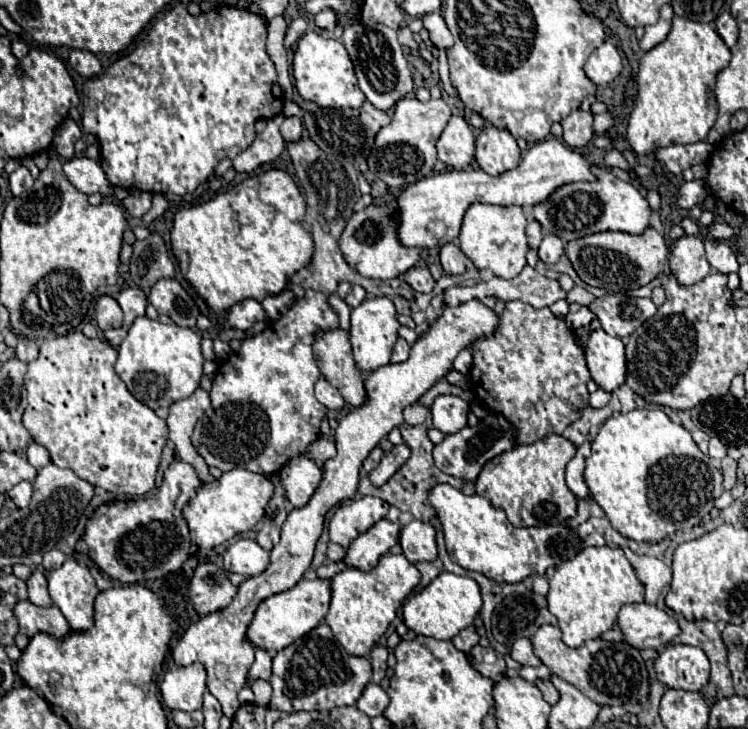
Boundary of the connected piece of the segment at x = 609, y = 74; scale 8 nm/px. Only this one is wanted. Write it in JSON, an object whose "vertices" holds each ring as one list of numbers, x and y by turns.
{"vertices":[[609,41,597,47,585,63,585,73,595,85,607,85,615,81,621,71,623,71,623,55]]}

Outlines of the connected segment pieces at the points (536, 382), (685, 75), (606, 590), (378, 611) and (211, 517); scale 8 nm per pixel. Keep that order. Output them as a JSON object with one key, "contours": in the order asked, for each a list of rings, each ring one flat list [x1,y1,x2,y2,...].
{"contours":[[[509,301,501,313,499,329,495,335,479,339,471,347,473,367,469,373,471,391,487,405,487,409,501,413,515,427,515,443,533,443,545,435,561,435,567,425,577,421,589,403,587,381,591,379,583,349,575,343,575,335,567,329,565,321,555,317,547,307,533,309,521,301]],[[675,15,673,29,667,35,667,39,663,43,655,45,653,49,649,49,641,57,641,63,639,63,639,73,635,77,639,93,637,93,635,105,629,113,629,123,627,123,627,141,629,141,631,149,637,155,649,155,659,147,703,141,717,117,717,103,715,103,715,95,713,95,715,79,717,79,717,73,723,67,727,67,729,61,731,61,731,51,711,25,697,23,697,21]],[[609,545,581,549,575,559,563,561,555,569,549,585,549,611,557,617,559,629,563,631,563,643,567,647,581,647,585,641,597,639,615,625,621,605,643,603,645,599,645,587,637,579,623,549]],[[385,553,377,567,369,573,347,567,331,579,331,605,325,621,333,629,337,641,351,655,369,655,371,647,377,639,387,631,389,623,395,619,397,609,405,601,405,597,419,585,421,573,413,563,405,559,405,555]],[[231,469,211,483,199,487,197,495,183,507,183,517,189,525,191,543,197,547,213,549,237,533,255,529,263,515,267,501,273,497,273,483,267,475,251,473,247,469]]]}

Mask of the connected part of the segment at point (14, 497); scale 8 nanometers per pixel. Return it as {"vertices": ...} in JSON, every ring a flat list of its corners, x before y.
{"vertices":[[21,481,21,483,17,483,7,495,11,497,11,501,17,505,17,507,27,507,29,505,29,501,31,501,31,491,33,487,31,487,31,483,29,481]]}

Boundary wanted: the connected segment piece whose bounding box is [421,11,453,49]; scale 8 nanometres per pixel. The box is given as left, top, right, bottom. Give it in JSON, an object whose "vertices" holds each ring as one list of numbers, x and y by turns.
{"vertices":[[427,13,421,17,423,21,423,27,429,31,429,37,433,41,435,47,443,47,443,49,449,49,453,45,453,35,451,31,447,29,441,13]]}

